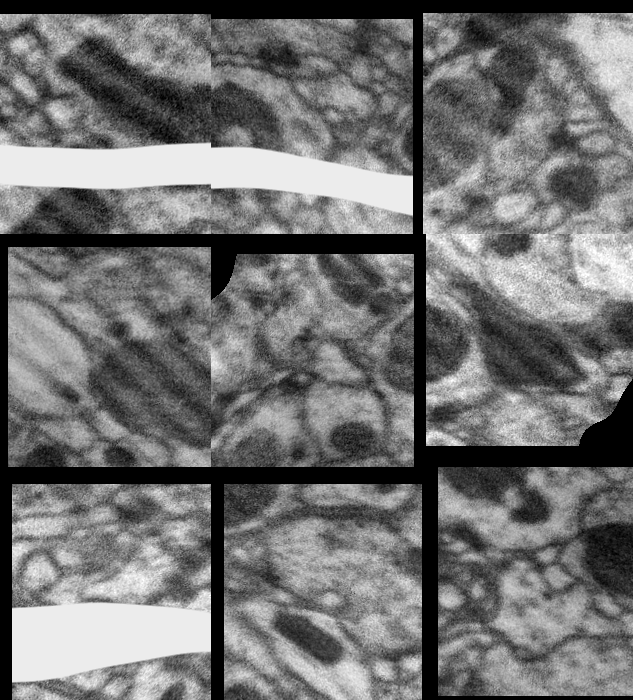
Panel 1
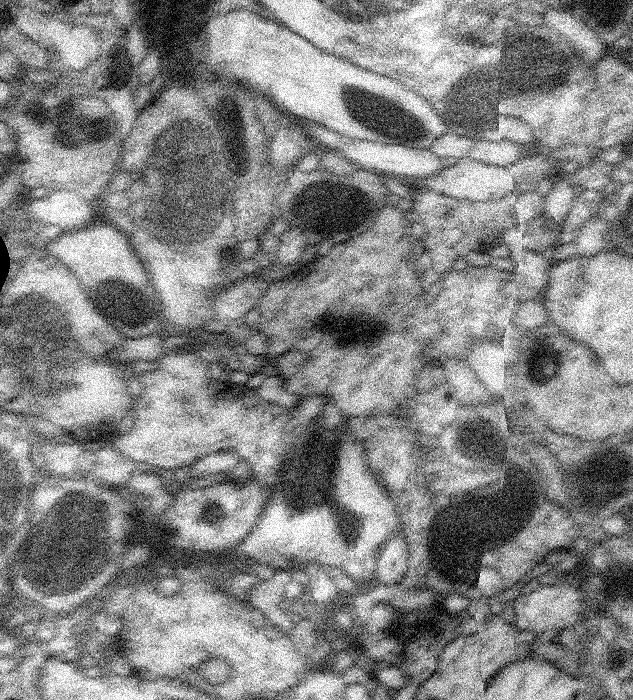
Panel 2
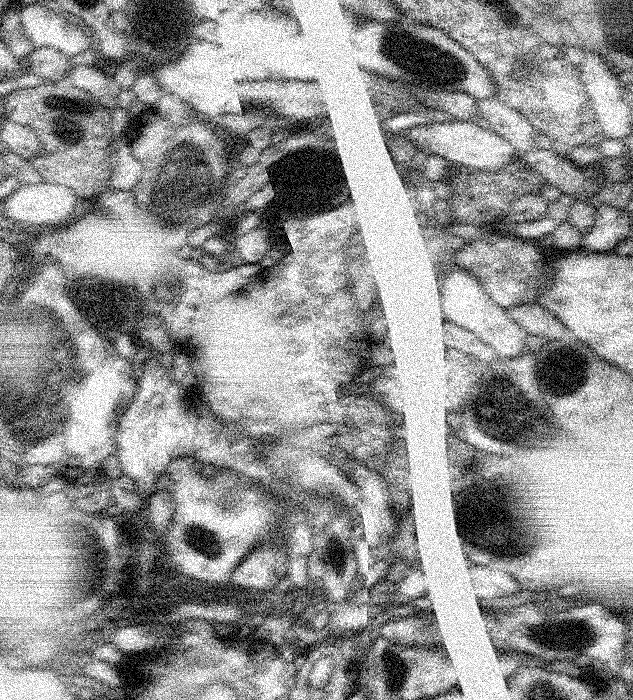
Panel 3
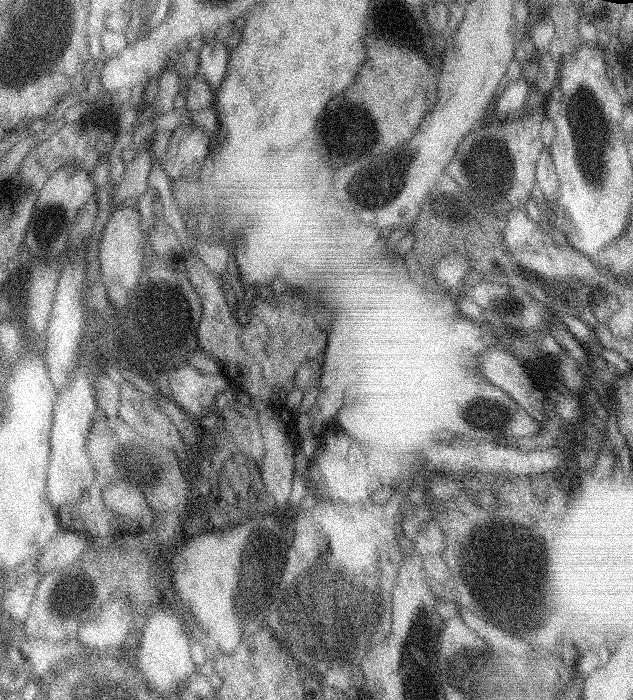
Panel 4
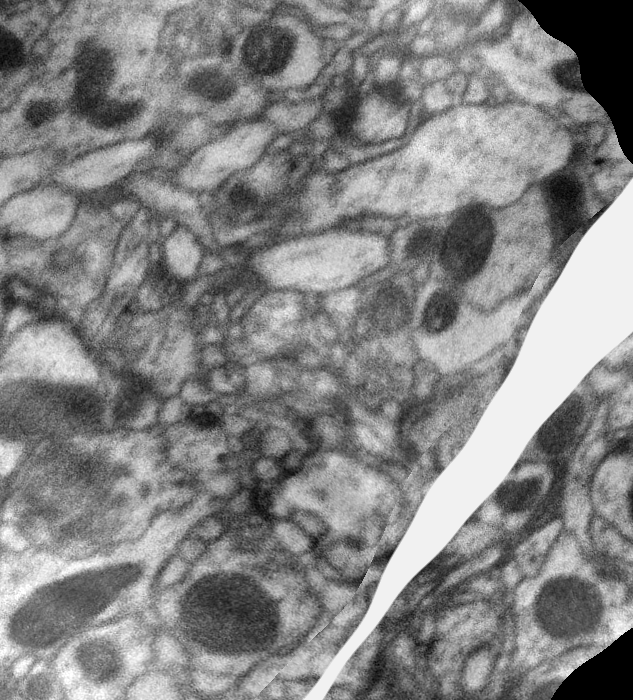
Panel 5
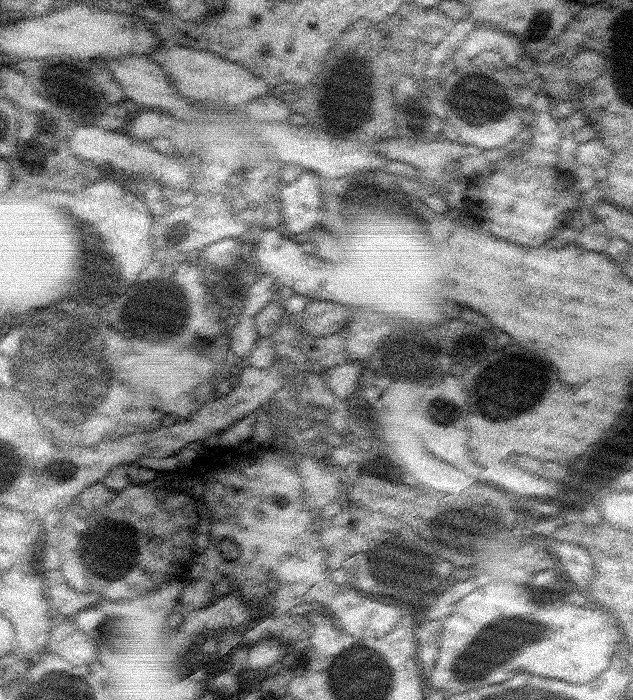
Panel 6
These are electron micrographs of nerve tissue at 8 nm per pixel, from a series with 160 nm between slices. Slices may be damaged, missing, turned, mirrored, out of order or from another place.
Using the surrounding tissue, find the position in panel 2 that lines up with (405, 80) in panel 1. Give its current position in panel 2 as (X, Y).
(598, 185)

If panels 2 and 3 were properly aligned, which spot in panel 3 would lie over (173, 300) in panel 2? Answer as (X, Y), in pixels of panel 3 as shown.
(144, 293)

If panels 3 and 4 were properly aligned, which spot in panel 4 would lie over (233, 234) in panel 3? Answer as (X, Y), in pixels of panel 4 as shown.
(185, 415)

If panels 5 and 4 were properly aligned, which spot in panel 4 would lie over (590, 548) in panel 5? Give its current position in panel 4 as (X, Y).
(618, 275)

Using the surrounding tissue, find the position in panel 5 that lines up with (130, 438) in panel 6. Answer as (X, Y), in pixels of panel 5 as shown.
(184, 505)

